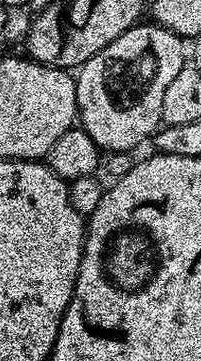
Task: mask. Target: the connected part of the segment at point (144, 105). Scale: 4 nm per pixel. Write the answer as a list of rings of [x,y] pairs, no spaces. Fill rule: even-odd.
[[[154,23],[135,25],[79,66],[75,77],[78,124],[101,151],[123,153],[137,148],[160,128],[165,90],[184,67],[184,38]]]

